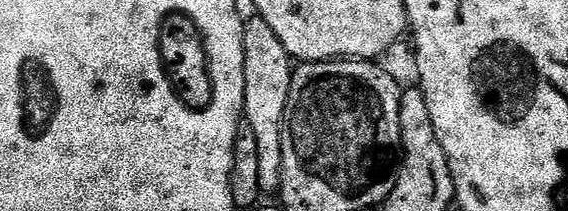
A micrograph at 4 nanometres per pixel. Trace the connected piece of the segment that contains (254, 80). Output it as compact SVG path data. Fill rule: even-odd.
M253 16L245 22L245 35L243 36L243 48L245 49L245 59L243 60L243 76L245 77L245 113L243 120L251 128L251 132L255 132L255 141L259 143L259 188L262 195L276 195L281 189L281 169L283 168L283 132L282 126L285 124L285 109L287 108L287 96L291 92L291 80L293 79L294 63L289 57L287 48L283 48L283 44L279 44L279 36L275 36L275 32L271 32L271 24L264 22L260 16Z

